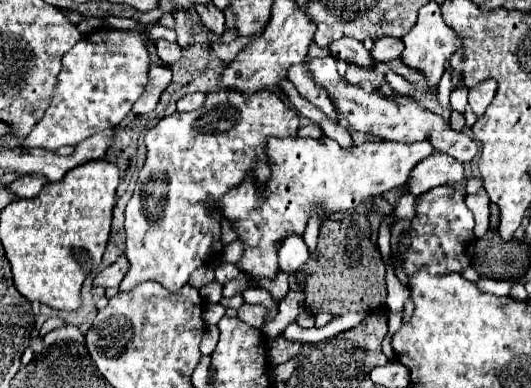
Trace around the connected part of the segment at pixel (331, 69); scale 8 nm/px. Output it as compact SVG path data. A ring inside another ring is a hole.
M323 57L323 59L311 59L307 61L307 65L311 67L311 73L315 73L315 81L319 81L327 95L331 97L331 101L335 103L335 107L347 117L349 125L357 131L363 131L367 135L373 137L381 137L387 141L405 141L405 143L413 143L413 141L427 141L433 143L433 147L461 163L469 163L477 151L479 145L465 133L465 131L453 131L449 127L447 121L443 121L443 117L419 107L417 103L405 99L405 97L385 97L377 91L365 91L361 87L353 87L347 85L339 73L337 73L337 61L333 57Z

